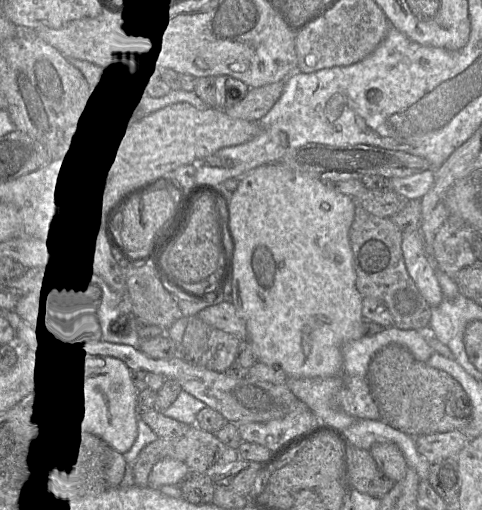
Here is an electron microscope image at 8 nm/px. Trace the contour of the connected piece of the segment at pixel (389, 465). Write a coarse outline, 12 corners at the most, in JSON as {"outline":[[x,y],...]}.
{"outline":[[377,442],[370,448],[379,469],[393,482],[408,469],[399,447]]}

